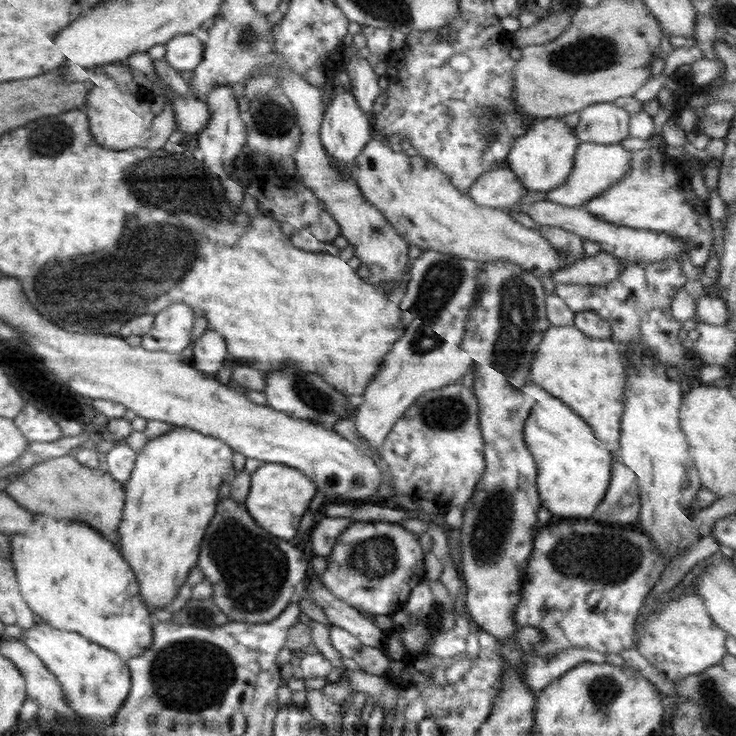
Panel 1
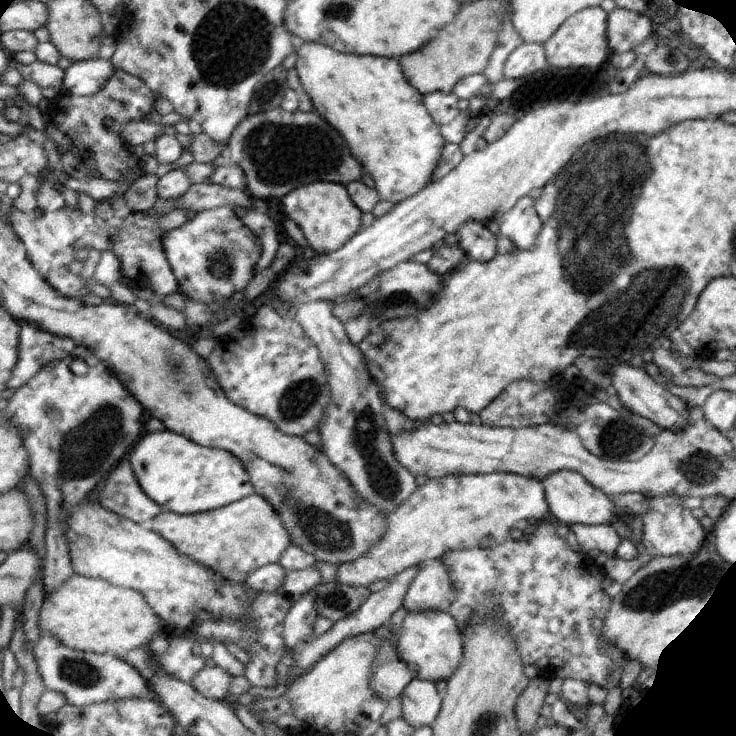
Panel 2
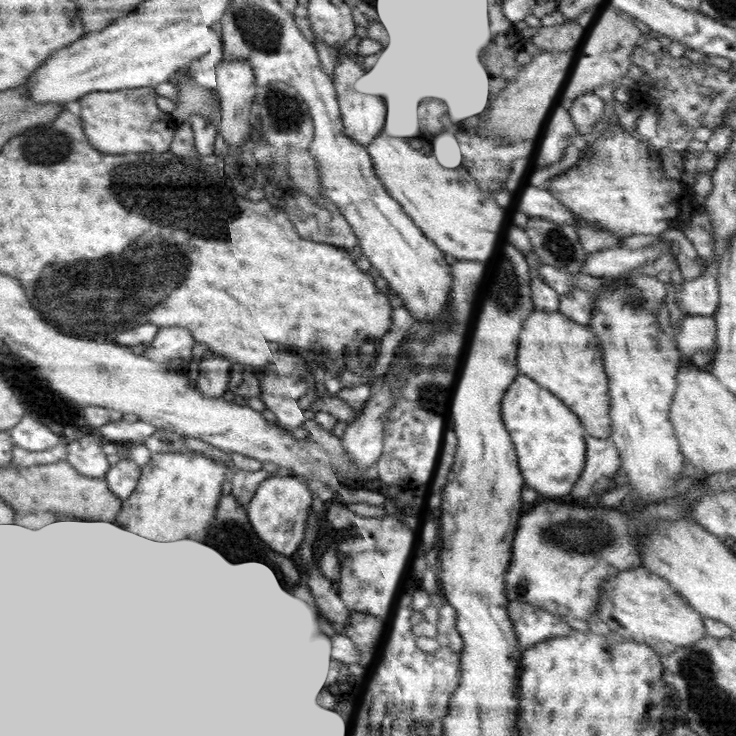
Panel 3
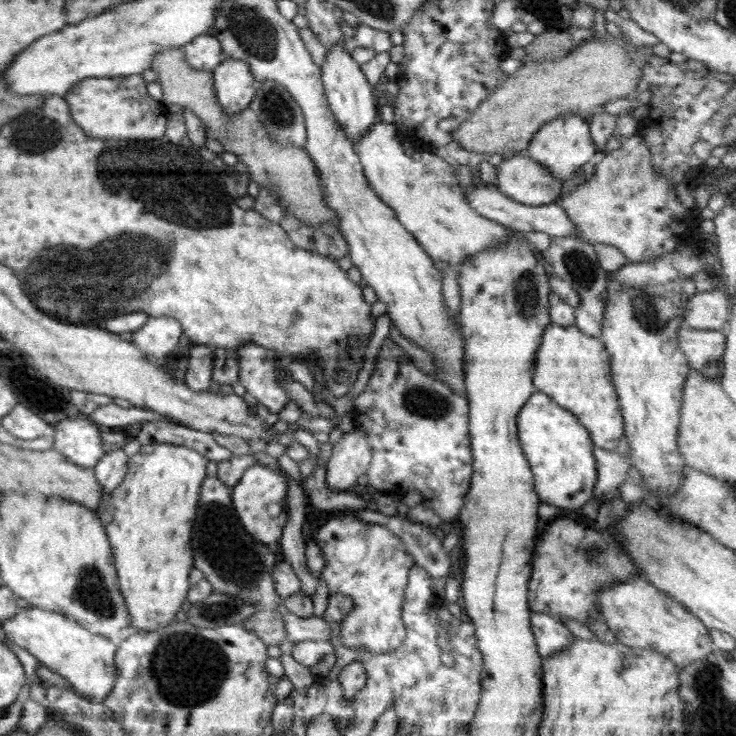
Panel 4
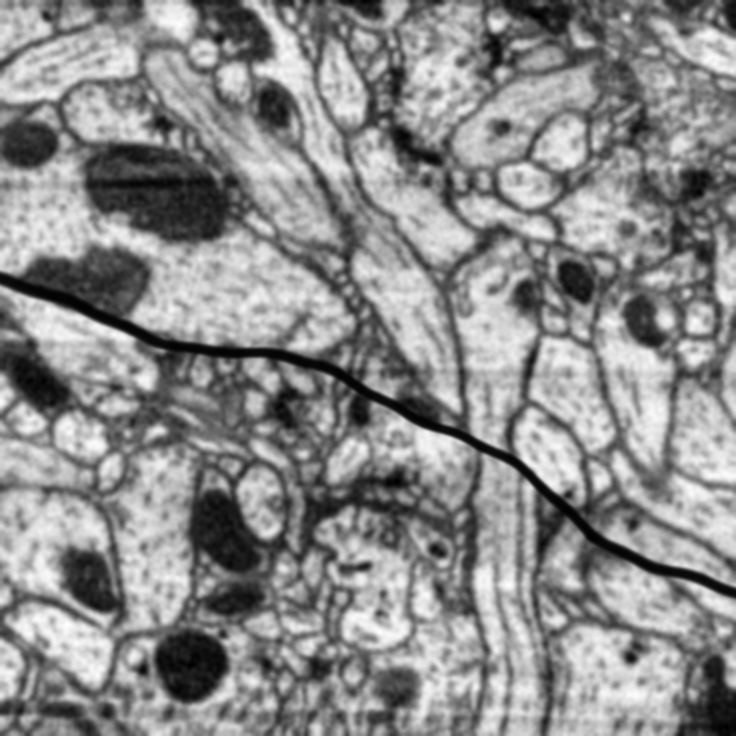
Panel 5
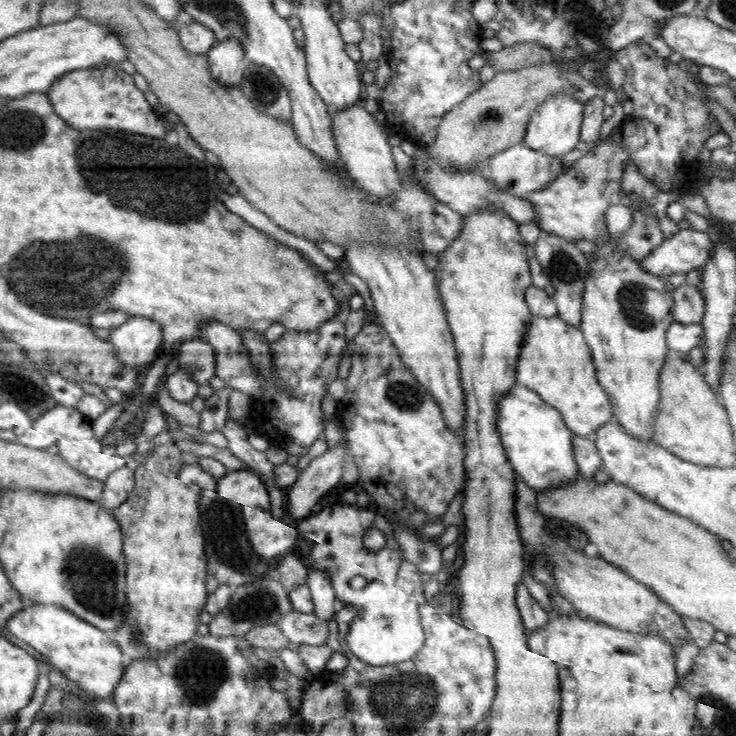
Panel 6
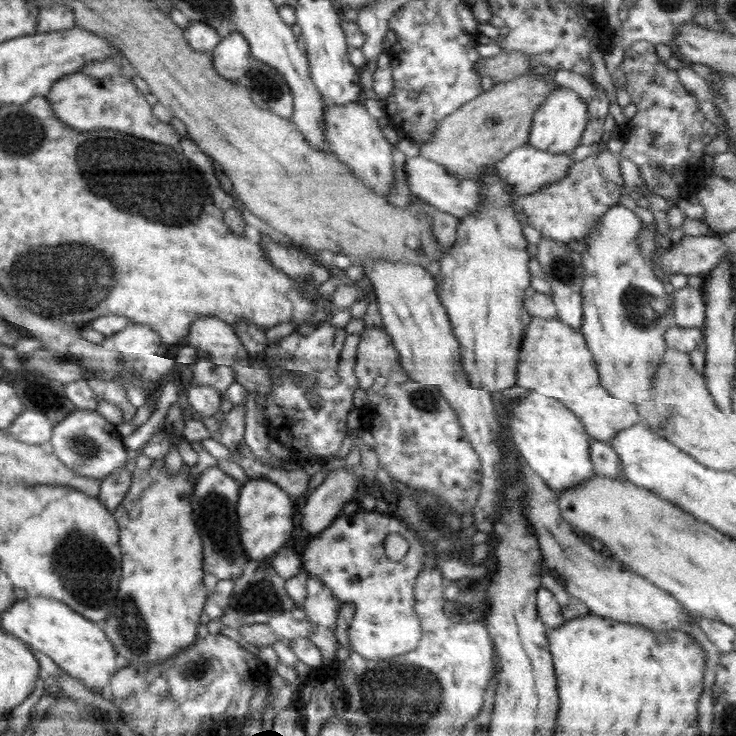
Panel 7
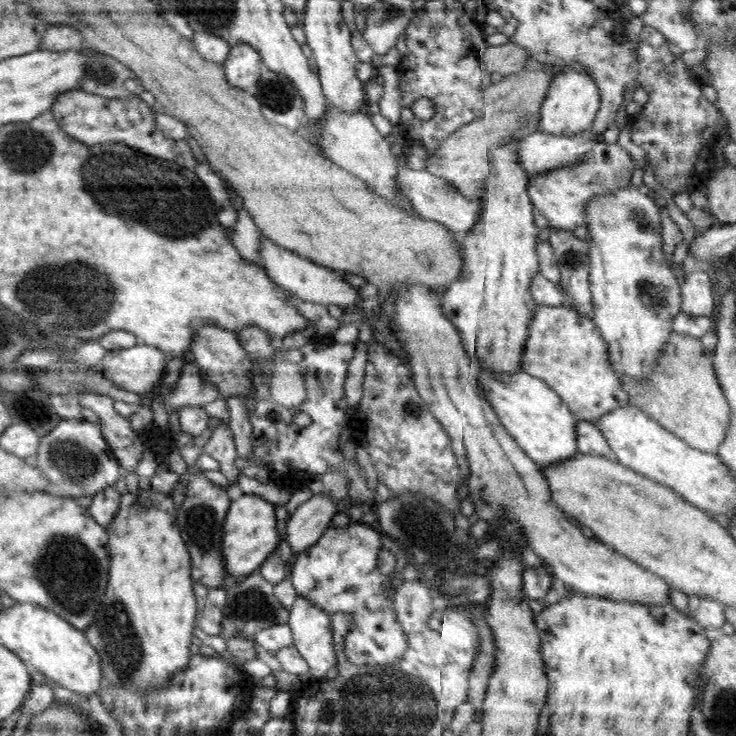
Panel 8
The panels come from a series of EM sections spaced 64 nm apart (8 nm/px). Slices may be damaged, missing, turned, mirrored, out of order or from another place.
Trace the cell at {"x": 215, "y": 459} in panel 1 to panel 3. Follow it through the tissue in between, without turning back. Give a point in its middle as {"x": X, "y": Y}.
{"x": 161, "y": 534}

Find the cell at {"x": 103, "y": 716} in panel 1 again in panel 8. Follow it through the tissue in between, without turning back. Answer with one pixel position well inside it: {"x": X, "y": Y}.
{"x": 47, "y": 643}

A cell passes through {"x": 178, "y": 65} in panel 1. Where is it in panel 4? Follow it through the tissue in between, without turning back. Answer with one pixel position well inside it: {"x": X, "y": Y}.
{"x": 204, "y": 52}

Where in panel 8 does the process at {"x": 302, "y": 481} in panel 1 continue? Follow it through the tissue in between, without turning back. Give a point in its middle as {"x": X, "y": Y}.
{"x": 251, "y": 531}

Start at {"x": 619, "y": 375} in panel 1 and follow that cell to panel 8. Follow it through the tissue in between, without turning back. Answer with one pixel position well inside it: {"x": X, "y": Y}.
{"x": 566, "y": 349}

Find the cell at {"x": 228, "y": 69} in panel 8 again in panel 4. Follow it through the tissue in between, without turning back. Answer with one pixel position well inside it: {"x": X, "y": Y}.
{"x": 234, "y": 81}

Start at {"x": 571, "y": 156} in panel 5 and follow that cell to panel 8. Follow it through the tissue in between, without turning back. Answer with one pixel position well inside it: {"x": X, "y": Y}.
{"x": 573, "y": 102}

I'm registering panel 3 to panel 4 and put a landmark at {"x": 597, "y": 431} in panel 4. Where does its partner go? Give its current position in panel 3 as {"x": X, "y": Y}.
{"x": 583, "y": 416}

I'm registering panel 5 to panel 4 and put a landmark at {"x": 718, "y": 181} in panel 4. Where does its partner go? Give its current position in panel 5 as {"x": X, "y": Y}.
{"x": 716, "y": 186}

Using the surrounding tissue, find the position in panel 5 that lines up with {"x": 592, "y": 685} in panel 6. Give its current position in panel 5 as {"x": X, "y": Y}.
{"x": 583, "y": 671}

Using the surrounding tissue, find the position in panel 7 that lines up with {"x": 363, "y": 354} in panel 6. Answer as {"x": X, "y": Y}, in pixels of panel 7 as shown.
{"x": 366, "y": 357}

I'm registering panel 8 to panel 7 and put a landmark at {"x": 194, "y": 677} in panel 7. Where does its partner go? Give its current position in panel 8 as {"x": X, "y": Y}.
{"x": 183, "y": 689}

